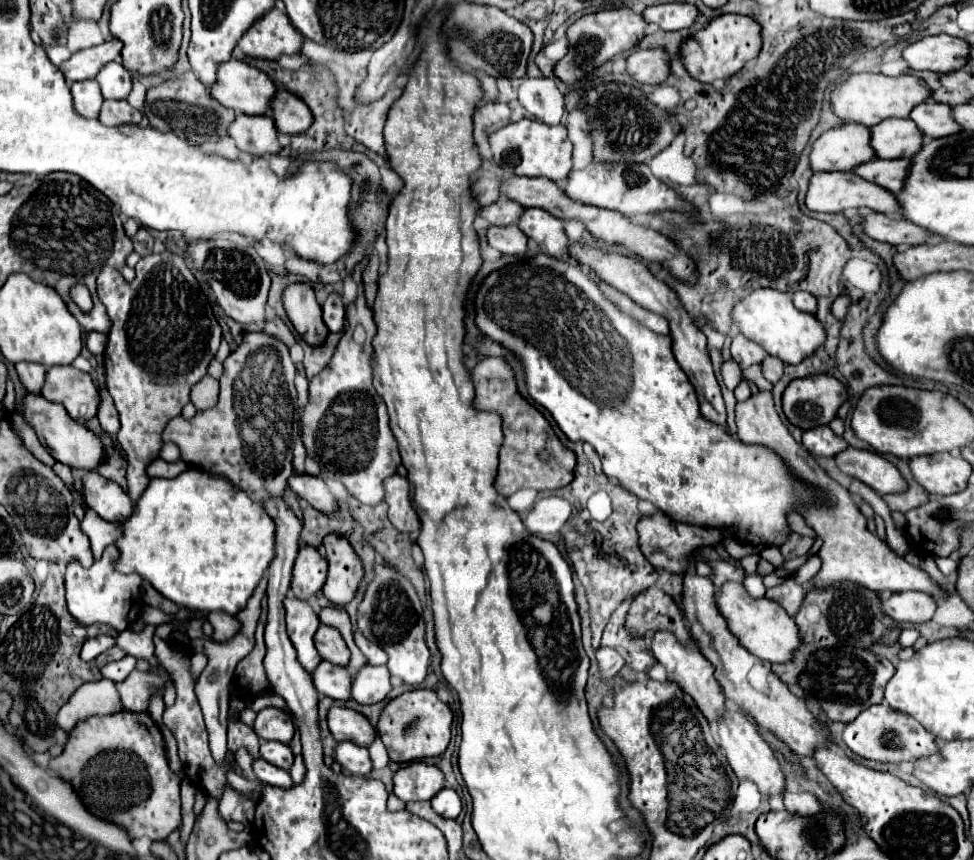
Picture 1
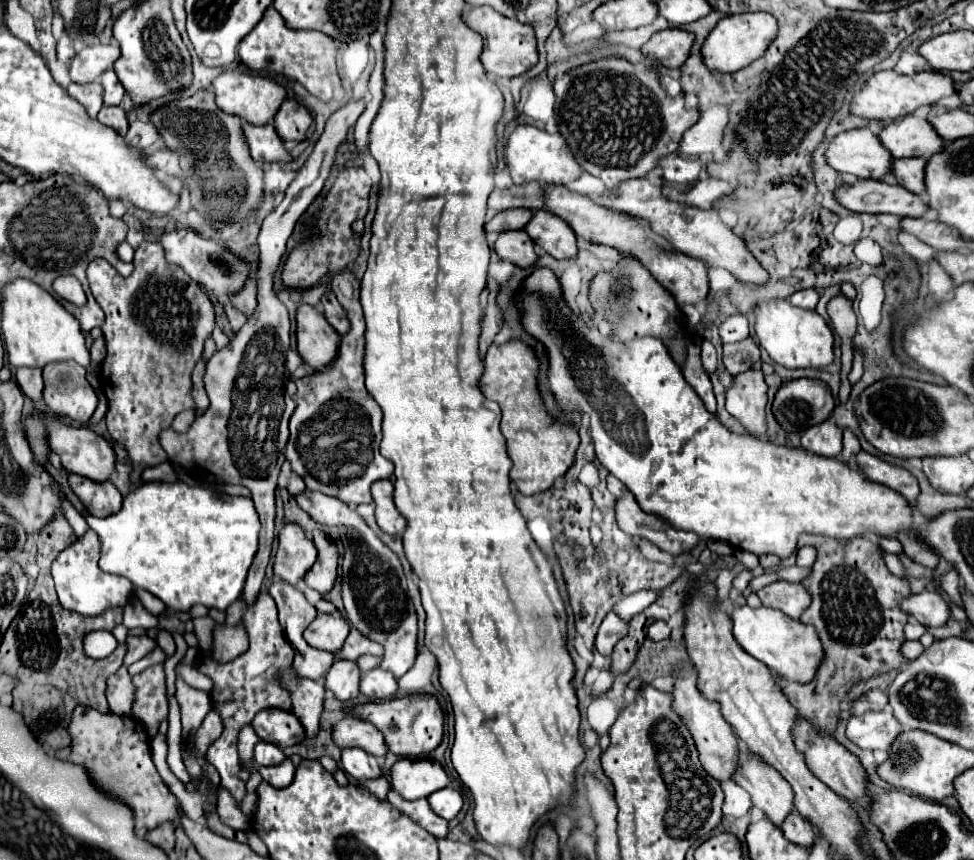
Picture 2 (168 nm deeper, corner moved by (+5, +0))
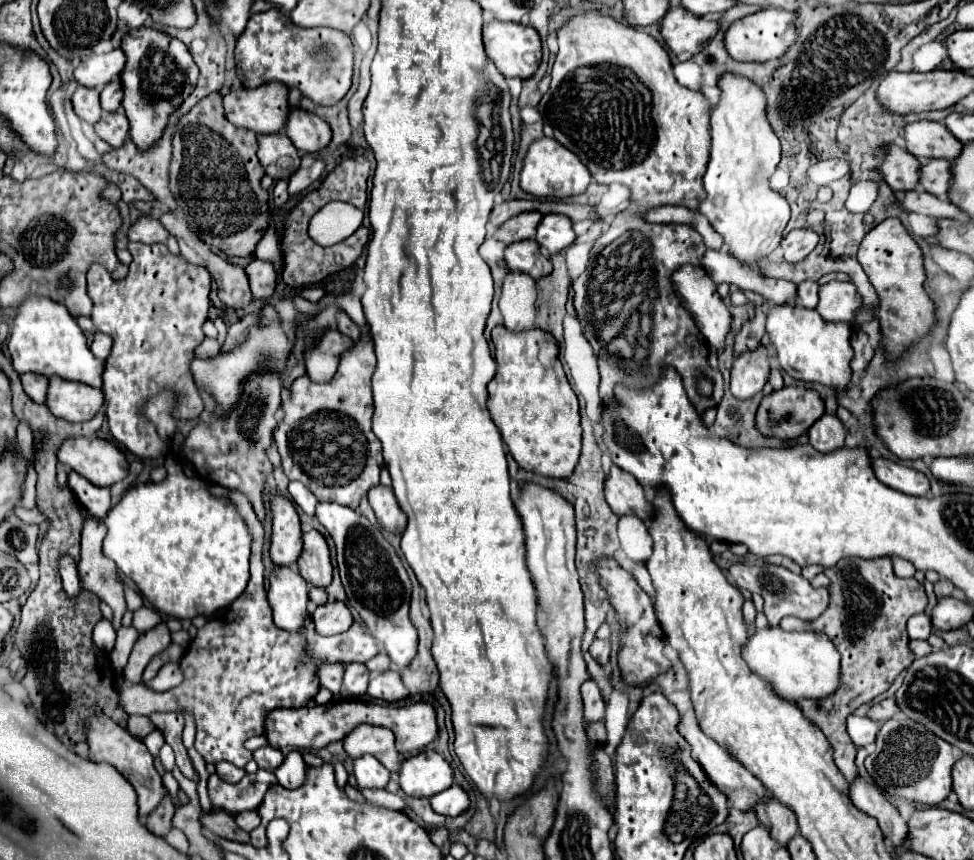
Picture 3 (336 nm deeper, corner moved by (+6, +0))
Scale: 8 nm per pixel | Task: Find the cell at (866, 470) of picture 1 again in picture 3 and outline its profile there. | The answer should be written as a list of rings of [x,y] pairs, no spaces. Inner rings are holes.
[[[886,458],[874,460],[874,472],[882,484],[910,496],[926,496],[930,490],[930,480],[924,472],[896,464]]]

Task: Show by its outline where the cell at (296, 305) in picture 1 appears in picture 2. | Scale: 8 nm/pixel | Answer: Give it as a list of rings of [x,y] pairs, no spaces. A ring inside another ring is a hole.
[[[299,302],[297,304],[297,350],[307,366],[315,370],[323,370],[335,358],[335,350],[339,346],[339,334],[327,324],[325,316],[317,308]]]

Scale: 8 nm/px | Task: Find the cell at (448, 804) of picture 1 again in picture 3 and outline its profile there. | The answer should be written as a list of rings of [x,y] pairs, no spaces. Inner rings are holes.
[[[452,784],[448,790],[440,792],[438,796],[432,796],[430,804],[438,814],[444,814],[448,818],[456,818],[468,810],[470,798],[458,784]]]

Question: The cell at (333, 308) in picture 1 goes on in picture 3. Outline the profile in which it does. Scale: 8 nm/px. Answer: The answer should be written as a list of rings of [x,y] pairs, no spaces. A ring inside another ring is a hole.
[[[342,310],[336,314],[336,328],[338,328],[342,334],[350,336],[354,342],[360,340],[360,334],[362,334],[360,328],[358,328],[358,326],[350,320],[350,316],[348,316],[346,312],[342,312]]]

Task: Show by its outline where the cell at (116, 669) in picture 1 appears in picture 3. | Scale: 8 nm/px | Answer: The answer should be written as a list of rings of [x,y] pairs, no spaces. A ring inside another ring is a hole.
[[[230,492],[230,500],[248,524],[252,536],[250,582],[246,590],[232,602],[224,618],[216,618],[198,630],[198,636],[190,642],[182,658],[182,684],[166,692],[152,692],[144,684],[124,682],[120,702],[128,714],[142,716],[150,716],[152,712],[190,712],[198,730],[194,748],[200,756],[210,764],[228,760],[234,766],[244,768],[252,760],[252,752],[244,748],[244,742],[250,736],[264,734],[266,714],[276,708],[304,706],[314,694],[318,694],[320,682],[314,674],[314,662],[368,662],[378,650],[374,638],[358,622],[354,622],[344,634],[336,636],[320,636],[314,628],[312,616],[298,632],[280,630],[272,622],[262,574],[262,524],[244,494]]]

